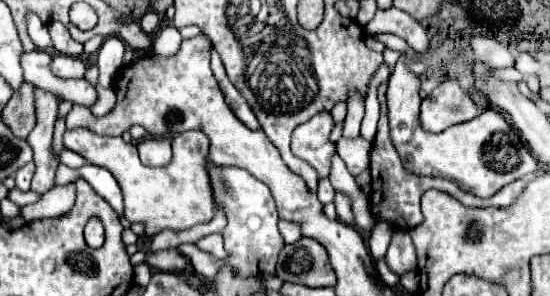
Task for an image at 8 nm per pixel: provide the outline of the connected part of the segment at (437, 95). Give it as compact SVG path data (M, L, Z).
M456 79L442 81L424 101L420 111L420 125L424 131L440 133L452 125L470 121L478 115L470 93L460 87Z

